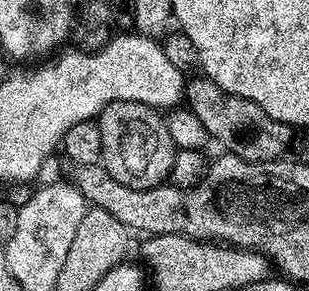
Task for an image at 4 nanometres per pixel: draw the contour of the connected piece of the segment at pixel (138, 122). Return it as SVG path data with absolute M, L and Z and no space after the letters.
M117 101L104 107L97 118L102 143L100 164L124 187L151 189L169 178L176 152L168 135L166 118L159 110L135 101Z

